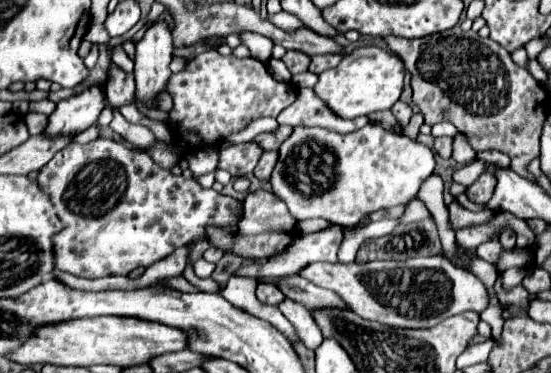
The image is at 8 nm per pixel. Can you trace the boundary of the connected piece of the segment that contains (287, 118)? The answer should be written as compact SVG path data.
M300 88L296 100L286 110L282 110L276 120L278 124L288 124L288 126L322 126L340 134L354 132L368 124L366 116L346 120L342 116L332 114L328 104L320 100L312 88Z

